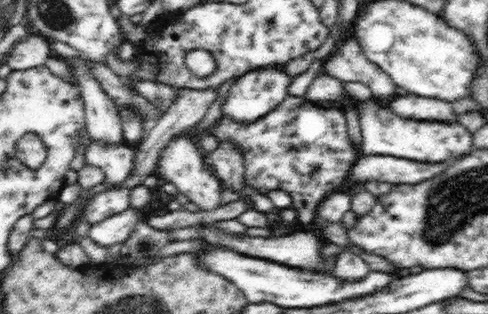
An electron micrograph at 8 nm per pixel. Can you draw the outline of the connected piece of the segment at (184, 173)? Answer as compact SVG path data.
M178 135L176 139L172 139L168 145L164 146L164 149L160 152L160 161L158 161L159 178L174 183L178 192L186 195L188 201L198 205L200 210L213 210L224 204L221 202L223 185L214 176L214 173L210 173L202 154L196 149L194 143L194 139L190 139L186 135Z

